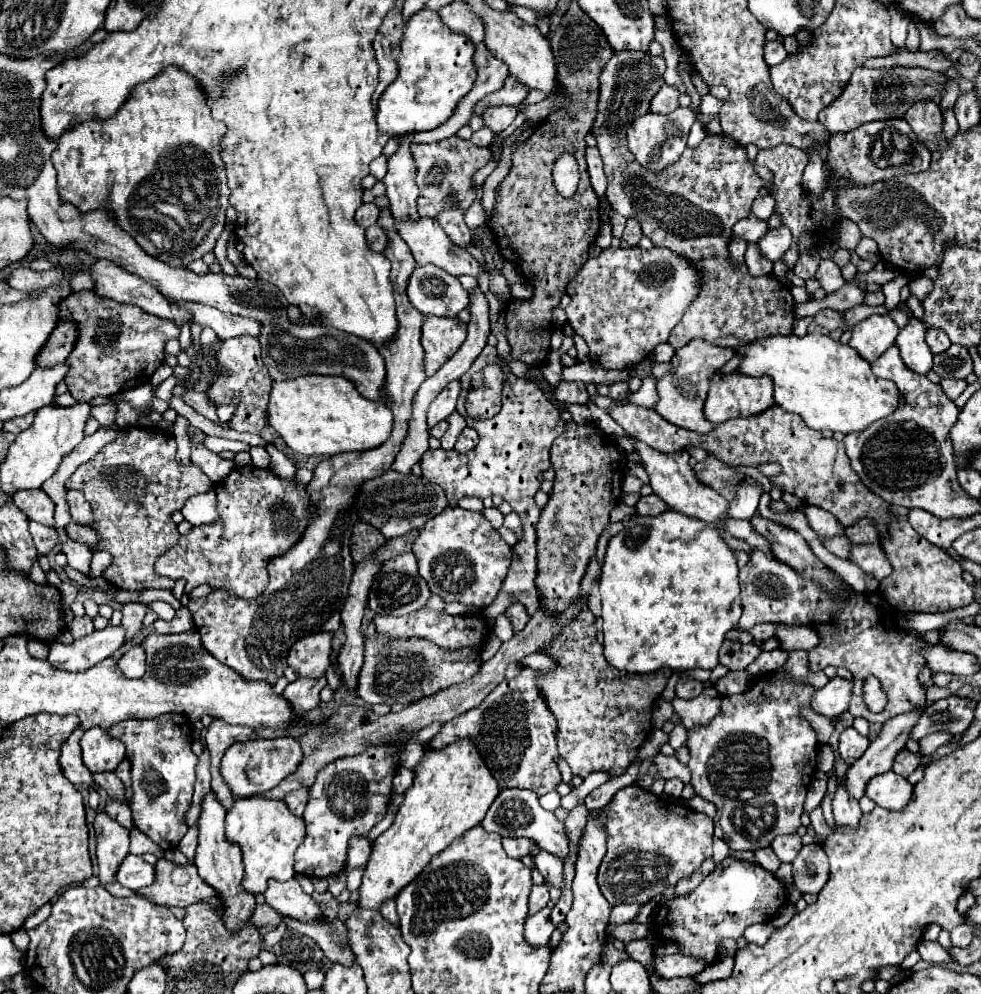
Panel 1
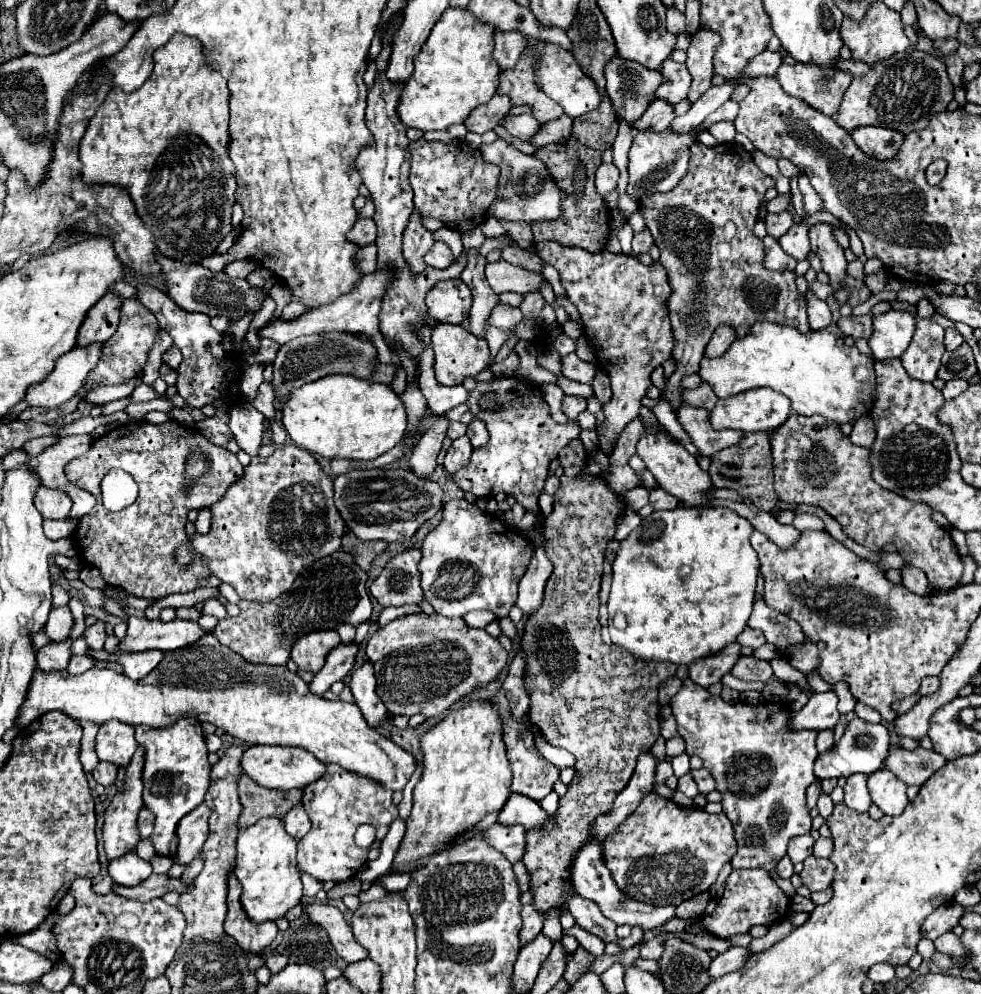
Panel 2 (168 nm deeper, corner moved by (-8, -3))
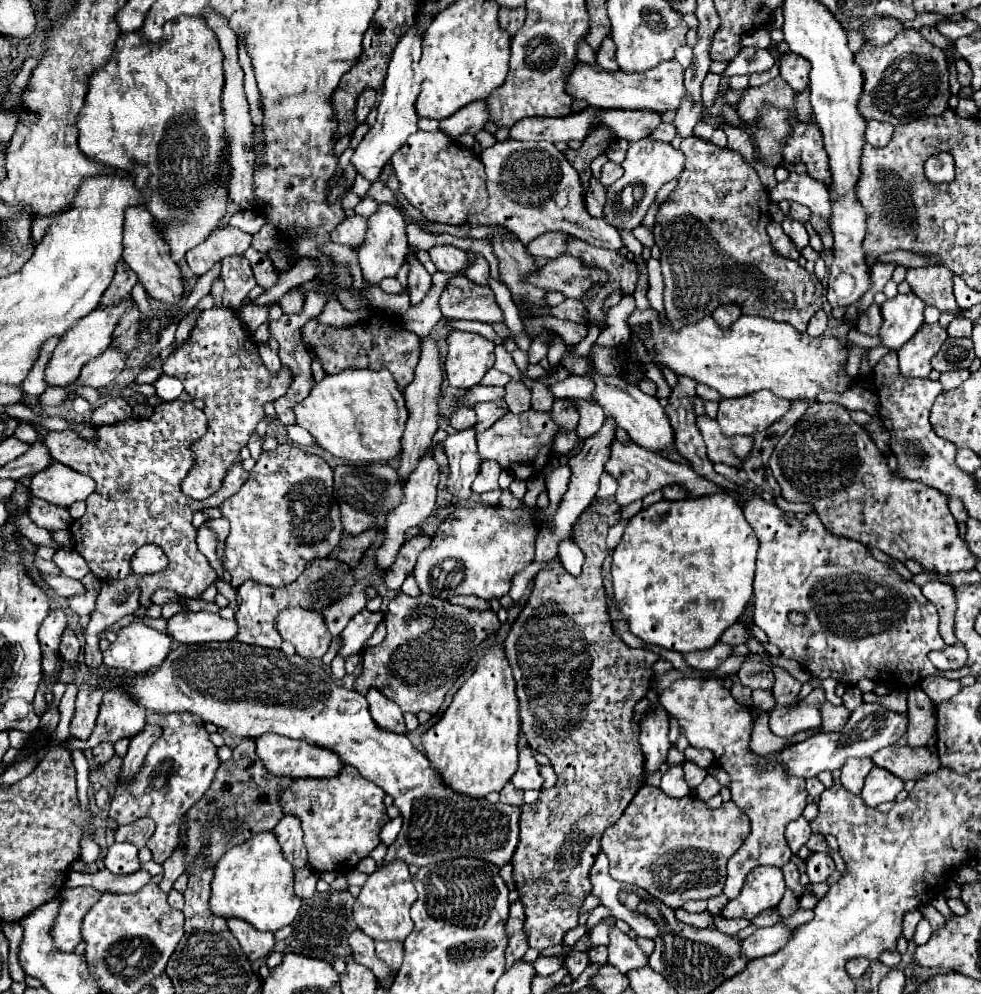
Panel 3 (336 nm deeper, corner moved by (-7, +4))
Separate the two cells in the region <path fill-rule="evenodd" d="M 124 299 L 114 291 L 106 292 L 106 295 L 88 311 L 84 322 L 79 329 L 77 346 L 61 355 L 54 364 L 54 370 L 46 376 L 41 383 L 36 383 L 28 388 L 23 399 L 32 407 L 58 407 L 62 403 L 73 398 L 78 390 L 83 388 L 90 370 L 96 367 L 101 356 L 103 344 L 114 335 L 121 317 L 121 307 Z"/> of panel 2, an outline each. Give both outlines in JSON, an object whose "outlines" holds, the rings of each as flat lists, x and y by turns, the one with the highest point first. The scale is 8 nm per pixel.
{"outlines":[[[114,291,106,295,88,311,79,329,77,347,86,347,94,342,103,343,114,335,121,317,124,299]],[[94,342,86,347,74,347,61,355,54,370,41,383,28,388,23,399,32,407,58,407,73,398,83,388,90,370,102,356,103,343]]]}

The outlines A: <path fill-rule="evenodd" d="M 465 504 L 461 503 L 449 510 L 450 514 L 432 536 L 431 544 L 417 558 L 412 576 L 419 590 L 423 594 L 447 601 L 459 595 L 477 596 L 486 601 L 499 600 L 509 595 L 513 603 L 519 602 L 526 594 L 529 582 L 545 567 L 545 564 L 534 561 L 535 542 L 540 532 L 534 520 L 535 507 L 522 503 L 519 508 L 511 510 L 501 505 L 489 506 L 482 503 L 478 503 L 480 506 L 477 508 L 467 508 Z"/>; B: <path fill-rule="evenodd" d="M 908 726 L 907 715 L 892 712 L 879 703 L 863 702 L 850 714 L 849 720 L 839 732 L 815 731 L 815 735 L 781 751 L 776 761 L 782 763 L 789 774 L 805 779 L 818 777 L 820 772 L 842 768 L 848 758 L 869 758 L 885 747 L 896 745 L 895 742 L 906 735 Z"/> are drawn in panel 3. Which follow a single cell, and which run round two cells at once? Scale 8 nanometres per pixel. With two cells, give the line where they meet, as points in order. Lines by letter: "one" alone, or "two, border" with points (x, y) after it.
A: two, border (533, 561), (511, 580), (509, 594)
B: one

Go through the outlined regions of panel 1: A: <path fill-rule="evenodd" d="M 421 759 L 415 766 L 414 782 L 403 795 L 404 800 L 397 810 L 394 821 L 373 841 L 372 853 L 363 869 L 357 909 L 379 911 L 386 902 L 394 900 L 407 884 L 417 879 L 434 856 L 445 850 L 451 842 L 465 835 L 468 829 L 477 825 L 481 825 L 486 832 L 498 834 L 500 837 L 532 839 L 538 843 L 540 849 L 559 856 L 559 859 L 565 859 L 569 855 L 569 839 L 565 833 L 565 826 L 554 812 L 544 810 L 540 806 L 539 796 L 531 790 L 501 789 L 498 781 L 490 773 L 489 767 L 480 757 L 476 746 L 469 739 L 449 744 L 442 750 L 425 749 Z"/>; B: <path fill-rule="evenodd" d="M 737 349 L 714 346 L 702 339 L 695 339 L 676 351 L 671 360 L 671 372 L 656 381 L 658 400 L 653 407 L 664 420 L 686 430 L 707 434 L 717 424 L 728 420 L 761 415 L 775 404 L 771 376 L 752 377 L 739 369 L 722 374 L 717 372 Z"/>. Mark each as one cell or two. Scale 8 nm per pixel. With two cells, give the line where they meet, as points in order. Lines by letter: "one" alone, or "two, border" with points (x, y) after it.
A: two, border (501, 789), (485, 812), (481, 819), (481, 824)
B: two, border (716, 370), (709, 379), (702, 408), (703, 414), (714, 425)

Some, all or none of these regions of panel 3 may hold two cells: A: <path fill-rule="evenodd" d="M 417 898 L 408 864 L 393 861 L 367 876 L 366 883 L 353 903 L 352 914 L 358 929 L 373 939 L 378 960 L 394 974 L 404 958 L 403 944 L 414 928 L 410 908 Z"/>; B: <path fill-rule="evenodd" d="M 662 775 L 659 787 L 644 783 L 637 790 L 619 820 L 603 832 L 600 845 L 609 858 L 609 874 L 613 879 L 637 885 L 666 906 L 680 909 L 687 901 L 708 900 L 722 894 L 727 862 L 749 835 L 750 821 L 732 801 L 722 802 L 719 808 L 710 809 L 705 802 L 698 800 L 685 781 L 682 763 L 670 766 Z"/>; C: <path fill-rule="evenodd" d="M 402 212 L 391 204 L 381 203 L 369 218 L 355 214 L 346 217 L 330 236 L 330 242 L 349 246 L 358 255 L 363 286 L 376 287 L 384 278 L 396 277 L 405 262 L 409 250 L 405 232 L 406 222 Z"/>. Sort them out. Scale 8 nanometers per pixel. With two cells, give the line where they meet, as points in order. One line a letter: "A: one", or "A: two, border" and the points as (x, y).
A: two, border (374, 941), (379, 939), (387, 942), (400, 942), (402, 944)
B: two, border (657, 787), (660, 787), (672, 797), (682, 797), (690, 794)
C: two, border (368, 218), (364, 240), (355, 250)

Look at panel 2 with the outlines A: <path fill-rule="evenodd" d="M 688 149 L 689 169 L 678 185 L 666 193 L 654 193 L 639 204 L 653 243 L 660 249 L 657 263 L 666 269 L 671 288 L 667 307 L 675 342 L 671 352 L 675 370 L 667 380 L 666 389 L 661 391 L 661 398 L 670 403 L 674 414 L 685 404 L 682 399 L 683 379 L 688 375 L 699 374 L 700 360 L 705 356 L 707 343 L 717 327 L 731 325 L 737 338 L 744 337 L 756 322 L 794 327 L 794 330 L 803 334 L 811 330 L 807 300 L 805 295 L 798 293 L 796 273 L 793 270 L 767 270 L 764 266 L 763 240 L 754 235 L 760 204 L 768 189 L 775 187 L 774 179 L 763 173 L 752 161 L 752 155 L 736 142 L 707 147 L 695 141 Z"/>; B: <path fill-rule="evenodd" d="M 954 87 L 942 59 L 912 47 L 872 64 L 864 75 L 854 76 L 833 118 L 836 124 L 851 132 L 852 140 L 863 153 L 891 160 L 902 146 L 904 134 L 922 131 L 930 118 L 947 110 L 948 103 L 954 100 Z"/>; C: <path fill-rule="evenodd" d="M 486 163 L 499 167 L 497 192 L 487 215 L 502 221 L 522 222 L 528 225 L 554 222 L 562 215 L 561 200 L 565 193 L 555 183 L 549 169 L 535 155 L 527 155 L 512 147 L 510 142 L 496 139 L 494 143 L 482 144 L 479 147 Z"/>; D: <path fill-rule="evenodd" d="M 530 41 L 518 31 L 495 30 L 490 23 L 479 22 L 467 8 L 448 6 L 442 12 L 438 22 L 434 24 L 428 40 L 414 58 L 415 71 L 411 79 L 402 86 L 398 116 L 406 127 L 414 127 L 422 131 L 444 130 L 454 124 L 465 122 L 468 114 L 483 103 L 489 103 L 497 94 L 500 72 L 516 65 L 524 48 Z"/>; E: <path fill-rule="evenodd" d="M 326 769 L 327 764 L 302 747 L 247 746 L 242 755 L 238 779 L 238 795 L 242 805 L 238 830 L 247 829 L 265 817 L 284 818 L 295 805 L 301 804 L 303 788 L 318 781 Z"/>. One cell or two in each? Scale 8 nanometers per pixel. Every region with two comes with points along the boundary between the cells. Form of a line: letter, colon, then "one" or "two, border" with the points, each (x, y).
A: one
B: two, border (850, 131), (864, 125), (877, 125), (895, 129), (903, 134)
C: one
D: two, border (495, 30), (493, 34), (492, 55), (501, 70)
E: two, border (241, 770), (259, 785), (270, 789), (292, 789), (294, 787), (302, 789)

